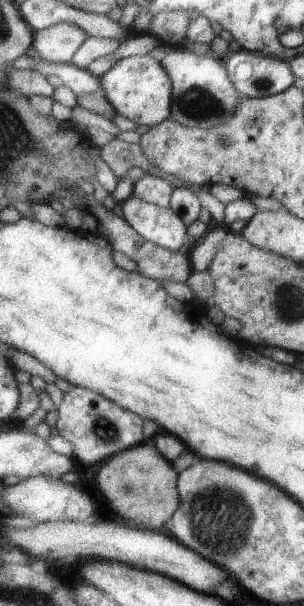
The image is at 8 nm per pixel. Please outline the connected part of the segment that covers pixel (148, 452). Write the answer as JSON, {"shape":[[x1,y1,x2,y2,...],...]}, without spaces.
{"shape":[[149,440,111,456,98,466,97,485,99,491,115,512,125,520,133,520,139,528,161,530,167,520,179,511,182,497,179,492,179,474,175,466]]}

